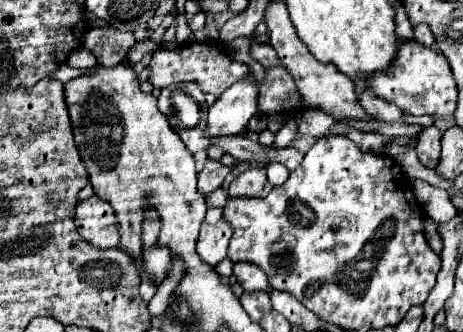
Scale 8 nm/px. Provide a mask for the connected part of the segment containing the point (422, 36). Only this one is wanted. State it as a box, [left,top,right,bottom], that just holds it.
[414,24,434,46]

